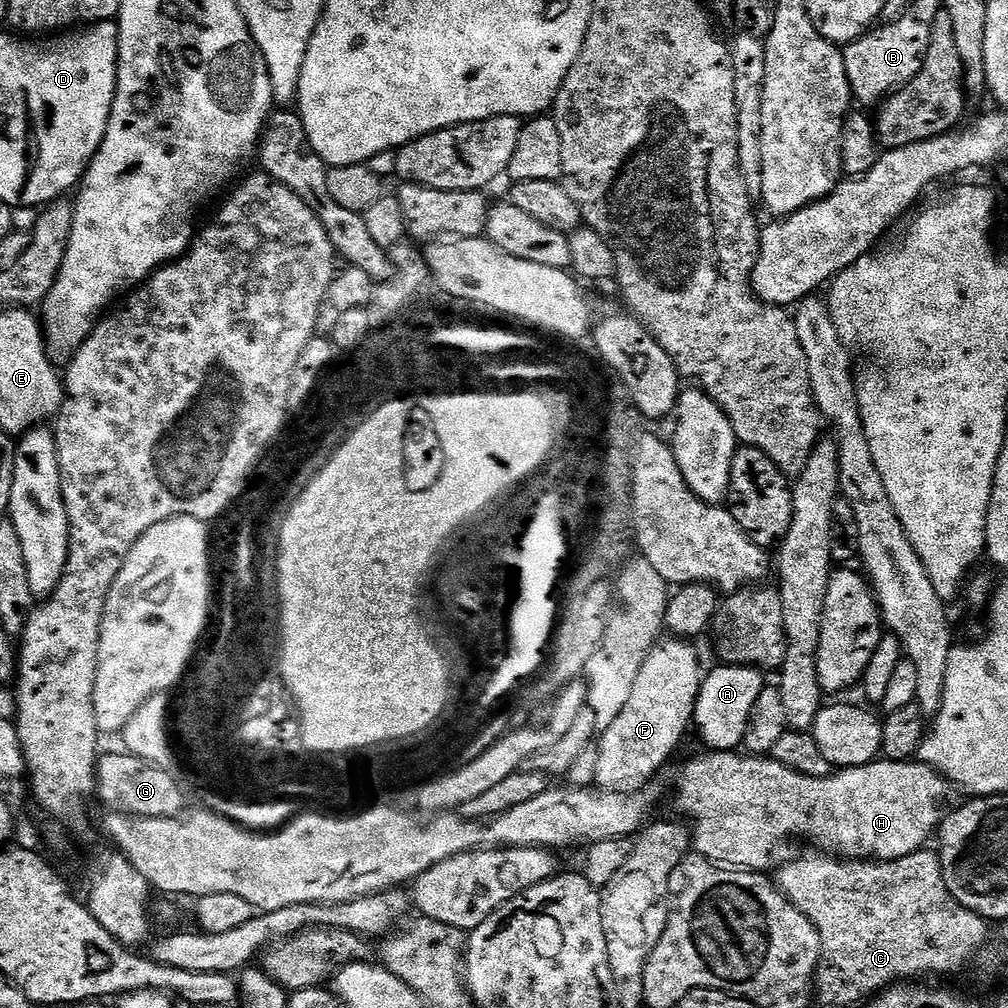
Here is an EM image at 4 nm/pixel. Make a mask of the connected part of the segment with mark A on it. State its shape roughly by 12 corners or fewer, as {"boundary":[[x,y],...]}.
{"boundary":[[724,664],[700,681],[694,728],[713,752],[744,743],[766,686]]}

